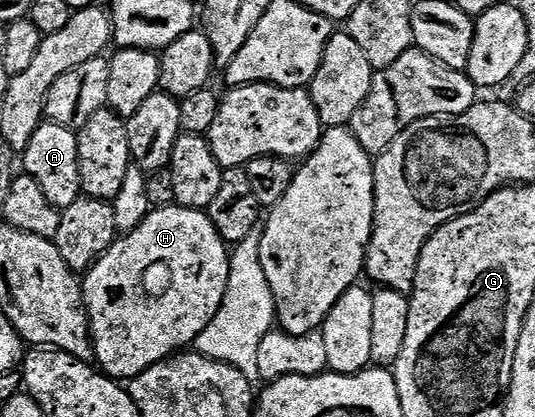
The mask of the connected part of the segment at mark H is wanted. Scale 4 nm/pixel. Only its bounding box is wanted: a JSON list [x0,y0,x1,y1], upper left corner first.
[82,205,229,380]

